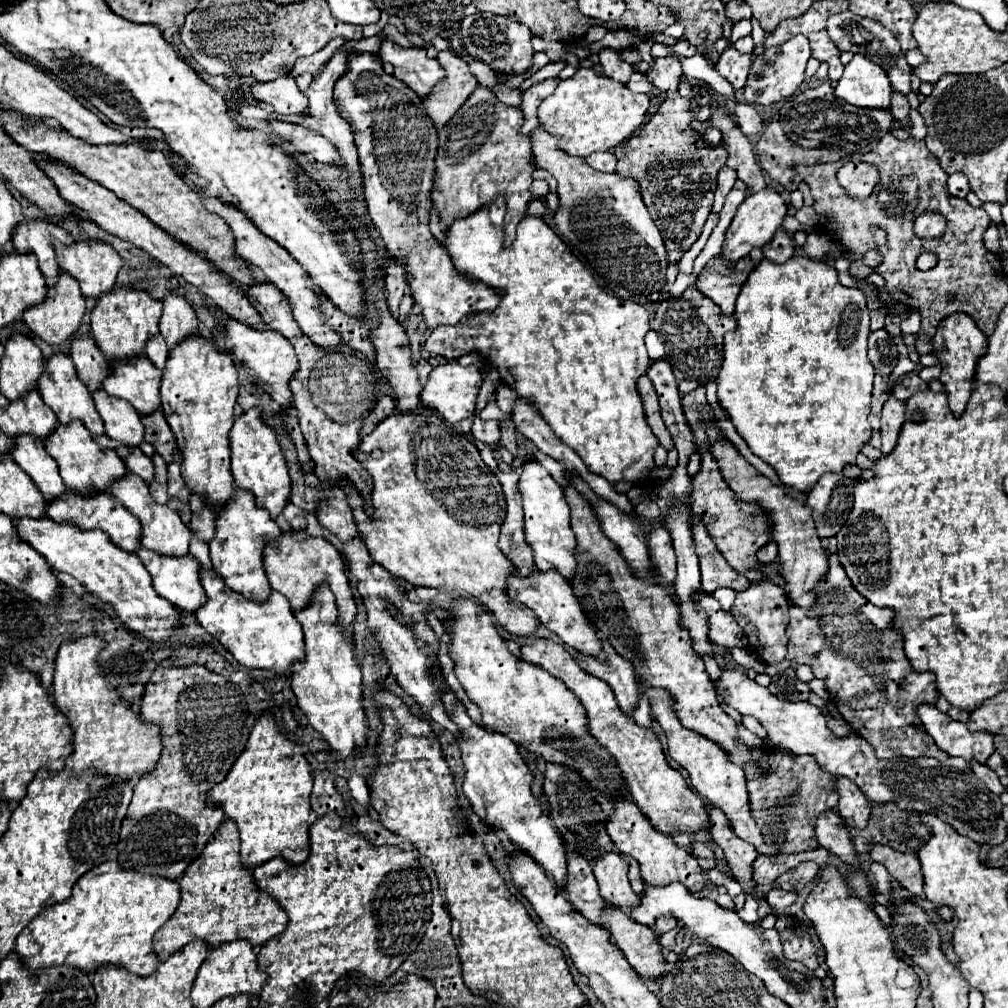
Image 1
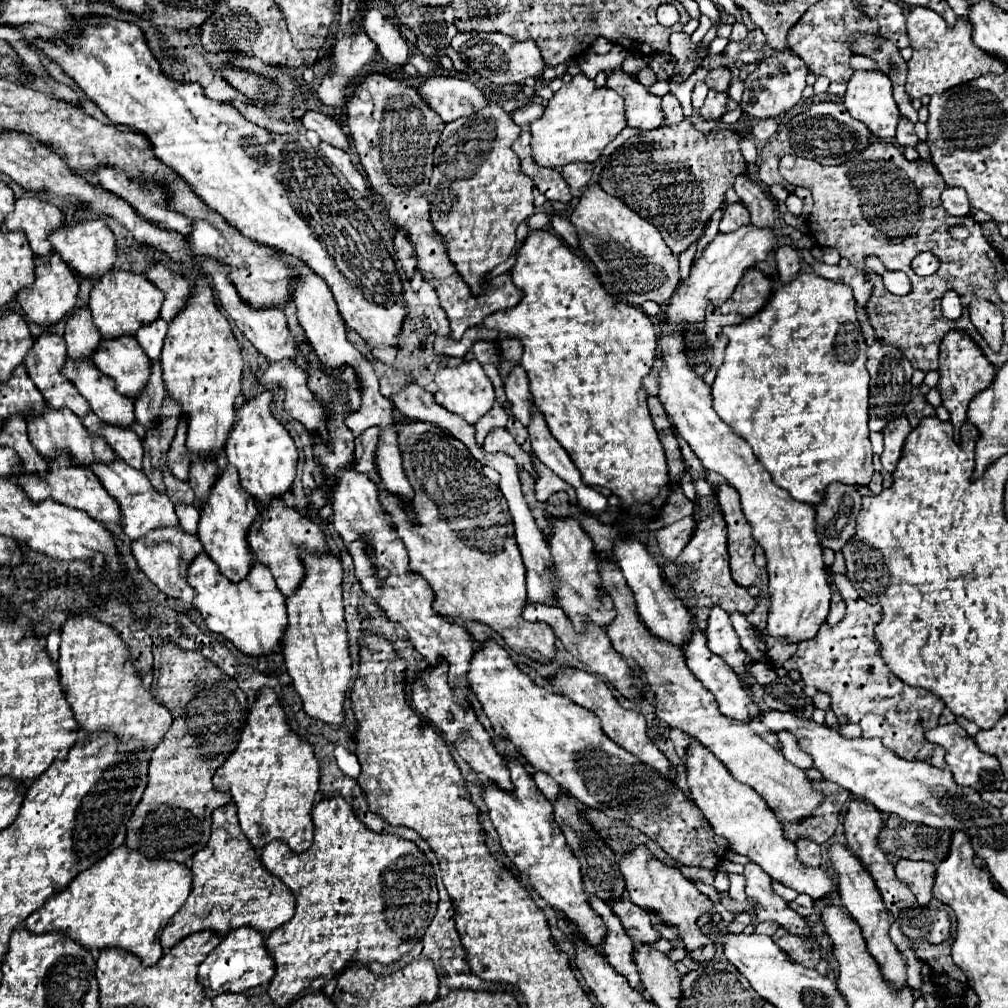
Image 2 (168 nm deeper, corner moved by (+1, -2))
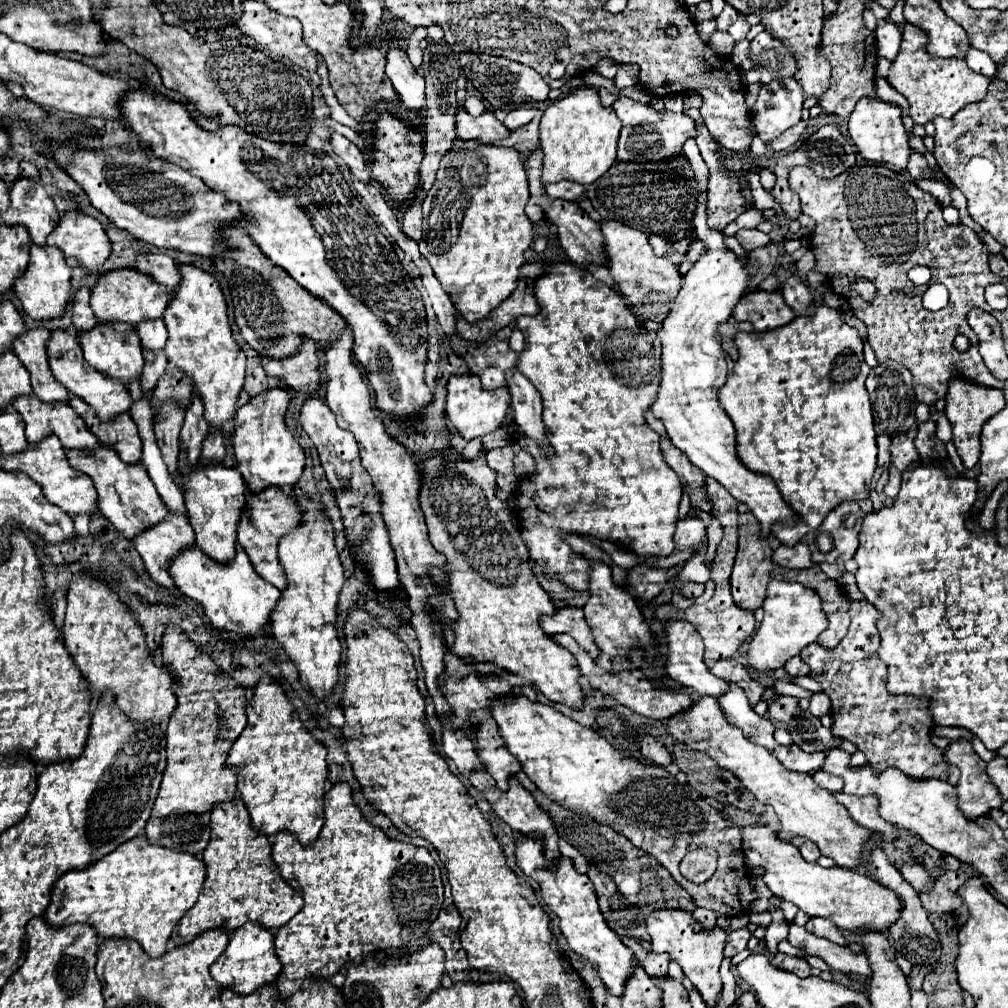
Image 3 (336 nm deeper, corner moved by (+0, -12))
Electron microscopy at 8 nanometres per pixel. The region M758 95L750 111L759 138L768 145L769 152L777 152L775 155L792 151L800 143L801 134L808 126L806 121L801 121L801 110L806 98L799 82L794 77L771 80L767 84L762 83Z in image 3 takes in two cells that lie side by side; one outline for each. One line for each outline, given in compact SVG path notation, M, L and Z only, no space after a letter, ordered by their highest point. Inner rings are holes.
M794 77L771 80L767 84L762 83L758 95L753 108L750 109L752 124L759 138L768 145L774 138L778 138L802 120L801 110L804 108L803 103L806 98L802 87Z
M800 121L795 126L789 128L783 132L778 138L774 138L773 141L768 144L769 152L773 153L773 150L777 152L775 155L786 153L786 151L792 151L802 138L801 134L805 127L808 126L806 121Z

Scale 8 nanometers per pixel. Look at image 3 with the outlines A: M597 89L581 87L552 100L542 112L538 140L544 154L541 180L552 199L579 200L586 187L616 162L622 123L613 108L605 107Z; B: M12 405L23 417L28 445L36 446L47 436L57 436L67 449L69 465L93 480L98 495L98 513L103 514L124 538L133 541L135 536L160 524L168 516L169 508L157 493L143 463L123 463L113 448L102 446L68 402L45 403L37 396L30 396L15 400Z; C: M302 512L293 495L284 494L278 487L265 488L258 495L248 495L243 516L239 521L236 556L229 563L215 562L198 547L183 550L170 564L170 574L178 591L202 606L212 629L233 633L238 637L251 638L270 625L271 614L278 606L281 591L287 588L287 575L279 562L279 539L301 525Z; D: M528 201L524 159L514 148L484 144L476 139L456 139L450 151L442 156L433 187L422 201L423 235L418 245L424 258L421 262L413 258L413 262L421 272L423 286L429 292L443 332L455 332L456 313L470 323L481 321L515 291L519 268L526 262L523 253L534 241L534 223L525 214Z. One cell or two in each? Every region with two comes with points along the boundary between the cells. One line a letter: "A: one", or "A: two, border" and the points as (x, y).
A: two, border (544, 185), (560, 179), (572, 179), (585, 187)
B: two, border (102, 447), (91, 450), (77, 448), (67, 450)
C: two, border (238, 545), (244, 550), (252, 567), (280, 591)
D: two, border (424, 257), (430, 265), (433, 275), (450, 297), (456, 312)

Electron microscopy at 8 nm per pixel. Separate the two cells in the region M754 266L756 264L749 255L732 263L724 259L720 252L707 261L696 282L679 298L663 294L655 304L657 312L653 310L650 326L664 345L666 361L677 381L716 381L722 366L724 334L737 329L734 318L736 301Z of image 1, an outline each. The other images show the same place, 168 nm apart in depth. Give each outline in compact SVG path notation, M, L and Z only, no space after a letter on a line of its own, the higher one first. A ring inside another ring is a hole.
M720 252L704 265L694 282L695 287L717 304L723 314L732 316L741 287L754 266L756 264L749 255L732 263L724 259Z
M695 283L679 298L663 294L654 307L657 307L657 312L653 310L650 326L664 345L666 361L673 369L676 380L715 382L722 366L724 334L737 329L734 315L723 314L717 304L697 290Z

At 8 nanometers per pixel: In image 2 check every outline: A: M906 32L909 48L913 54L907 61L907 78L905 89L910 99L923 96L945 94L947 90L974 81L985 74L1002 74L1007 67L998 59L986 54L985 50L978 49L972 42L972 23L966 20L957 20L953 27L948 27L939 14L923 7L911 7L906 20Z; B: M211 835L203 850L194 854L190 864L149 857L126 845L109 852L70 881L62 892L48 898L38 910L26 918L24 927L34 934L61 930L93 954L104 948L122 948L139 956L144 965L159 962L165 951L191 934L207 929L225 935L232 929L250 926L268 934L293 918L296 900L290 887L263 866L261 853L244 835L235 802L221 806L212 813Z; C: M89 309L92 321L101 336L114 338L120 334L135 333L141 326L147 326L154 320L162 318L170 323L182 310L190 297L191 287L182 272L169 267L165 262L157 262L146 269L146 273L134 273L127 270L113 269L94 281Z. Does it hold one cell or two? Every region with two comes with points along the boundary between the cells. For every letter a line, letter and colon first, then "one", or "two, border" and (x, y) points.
A: one
B: two, border (190, 864), (191, 889), (160, 935), (160, 945), (165, 950)
C: two, border (145, 273), (145, 276), (164, 295), (159, 309), (159, 316)

